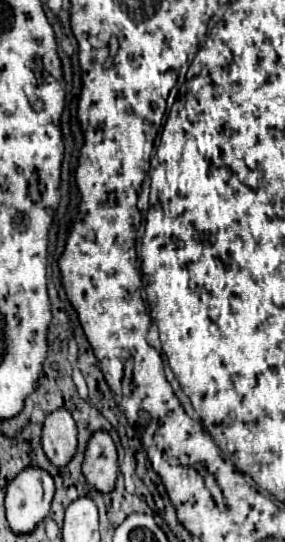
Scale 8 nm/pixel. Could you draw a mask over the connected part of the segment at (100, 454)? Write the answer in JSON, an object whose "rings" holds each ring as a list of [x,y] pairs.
{"rings":[[[96,432],[86,448],[82,472],[90,486],[98,492],[108,494],[114,490],[116,476],[118,476],[118,460],[116,460],[116,446],[108,432]]]}

